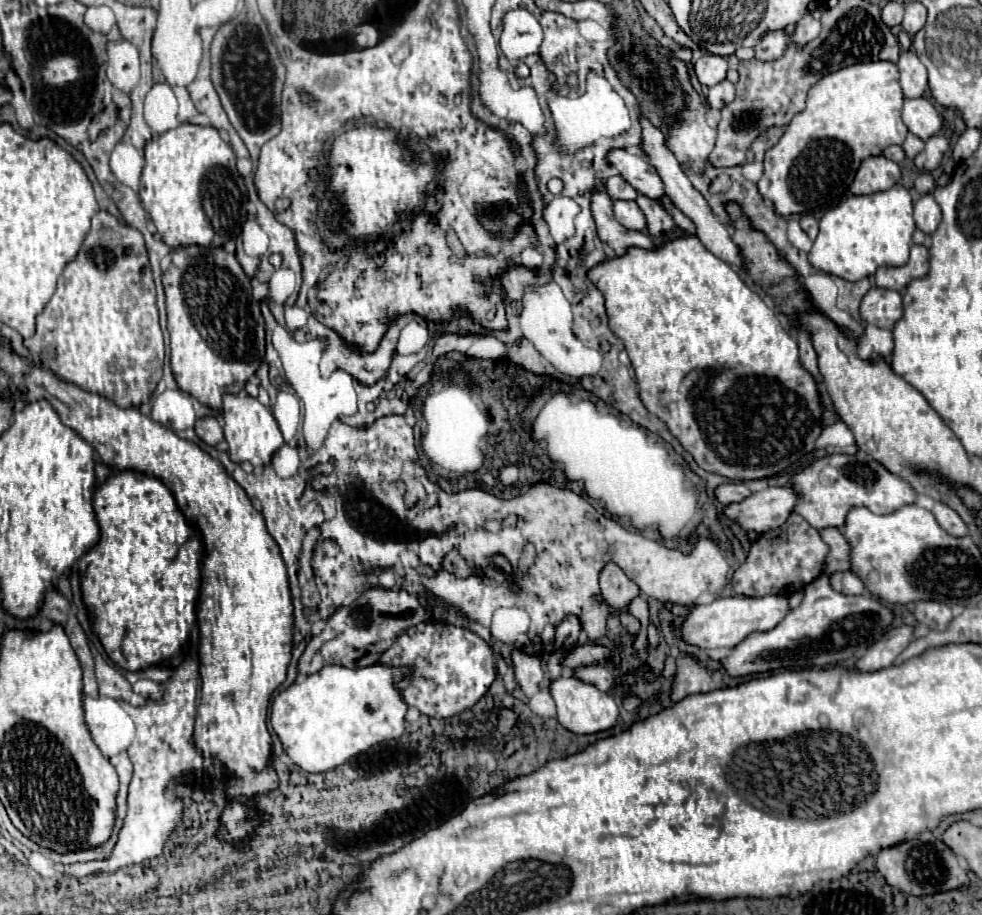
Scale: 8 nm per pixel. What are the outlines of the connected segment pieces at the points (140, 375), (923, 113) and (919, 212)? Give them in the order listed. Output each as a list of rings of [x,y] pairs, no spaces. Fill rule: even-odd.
[[[99,210],[91,220],[91,230],[83,240],[79,254],[65,266],[55,294],[37,316],[37,332],[23,344],[29,352],[39,354],[41,366],[59,378],[87,392],[101,394],[121,408],[147,402],[163,376],[165,350],[155,306],[155,284],[141,232],[123,224],[107,210]]]
[[[907,98],[903,104],[903,122],[909,132],[921,140],[927,140],[941,130],[939,112],[929,98]]]
[[[923,194],[915,204],[915,224],[925,234],[933,234],[937,224],[941,222],[941,208],[937,206],[935,198],[931,194]]]

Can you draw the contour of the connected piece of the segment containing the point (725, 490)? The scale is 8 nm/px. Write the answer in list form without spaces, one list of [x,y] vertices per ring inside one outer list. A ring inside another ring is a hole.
[[[723,484],[715,490],[715,494],[721,504],[731,504],[731,502],[743,502],[753,494],[753,490],[747,484]]]

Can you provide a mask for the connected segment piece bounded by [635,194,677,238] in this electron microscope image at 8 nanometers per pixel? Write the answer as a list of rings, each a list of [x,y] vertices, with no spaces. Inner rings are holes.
[[[641,194],[637,196],[635,202],[639,204],[639,208],[643,210],[643,214],[647,218],[647,228],[649,228],[651,236],[667,238],[667,236],[673,234],[673,230],[677,228],[675,220],[665,212],[665,208],[659,202],[655,202],[647,196],[641,196]]]

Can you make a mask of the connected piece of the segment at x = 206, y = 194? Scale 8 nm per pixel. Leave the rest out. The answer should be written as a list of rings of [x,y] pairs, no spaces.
[[[179,124],[177,128],[149,140],[145,144],[145,168],[141,174],[139,196],[155,228],[163,234],[163,242],[171,248],[189,244],[223,246],[227,240],[239,236],[241,226],[247,220],[247,188],[235,166],[235,152],[229,142],[221,140],[219,132],[213,126]]]

